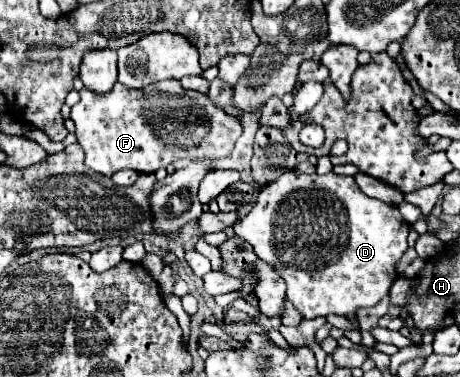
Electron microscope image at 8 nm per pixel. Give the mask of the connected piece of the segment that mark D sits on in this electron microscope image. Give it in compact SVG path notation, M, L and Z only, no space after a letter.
M289 170L259 192L253 210L233 228L241 240L253 246L253 252L263 262L269 262L269 266L281 274L287 284L287 298L303 318L327 314L347 316L361 306L379 304L389 294L389 288L397 278L397 260L409 248L407 236L411 226L399 214L397 206L365 196L353 180L355 178L351 176L339 176L335 172L319 176Z

